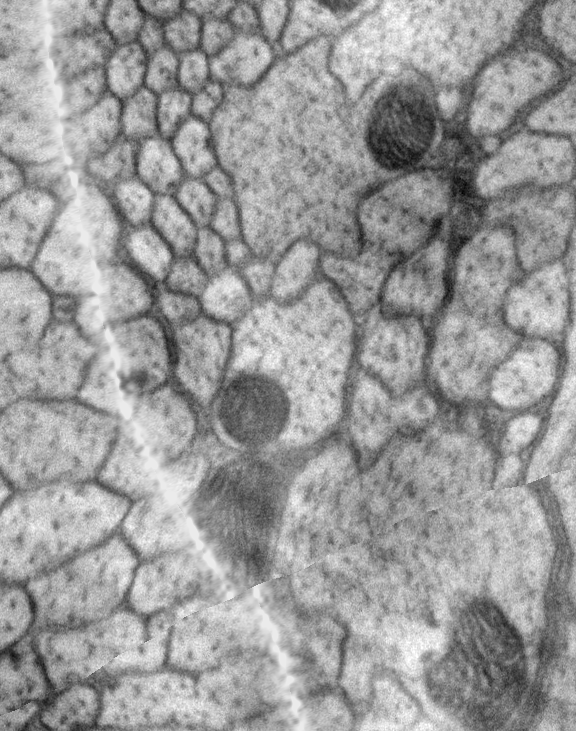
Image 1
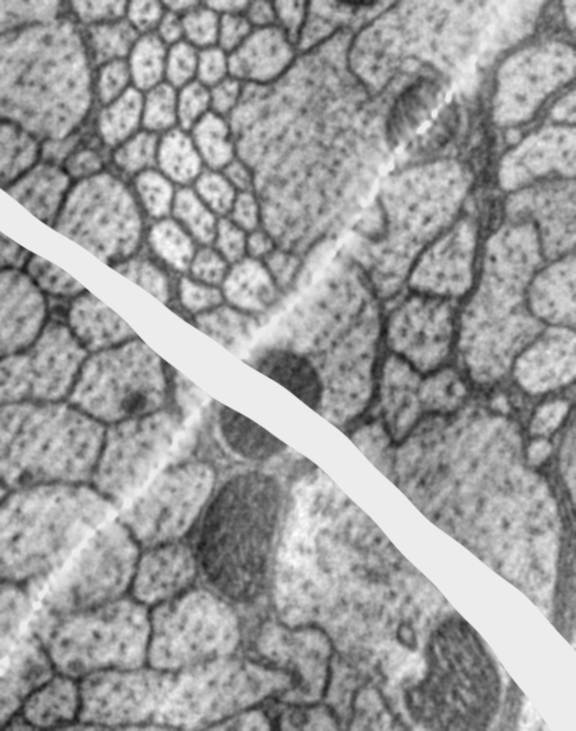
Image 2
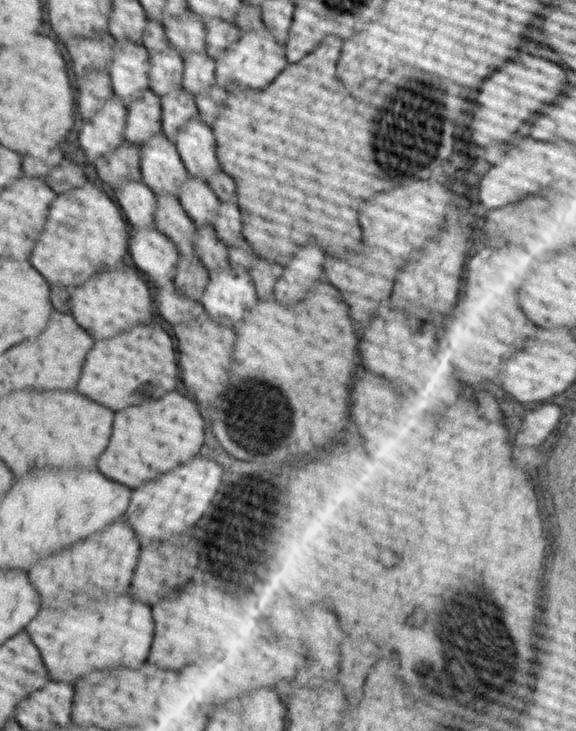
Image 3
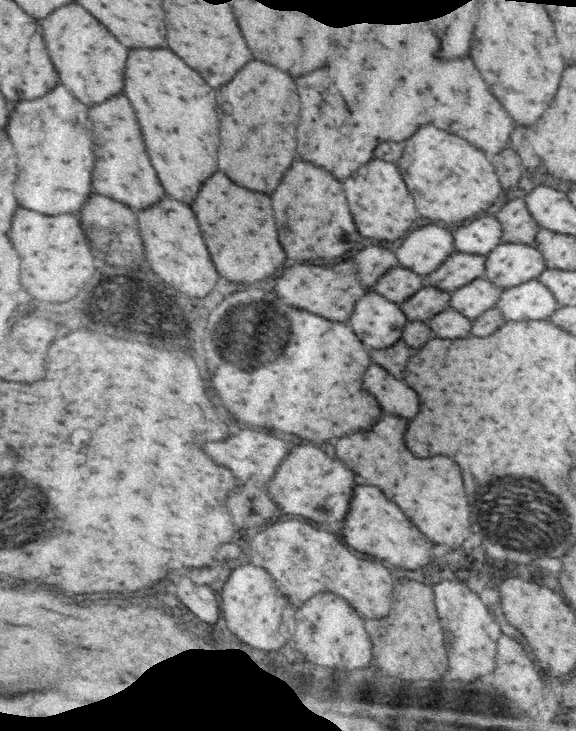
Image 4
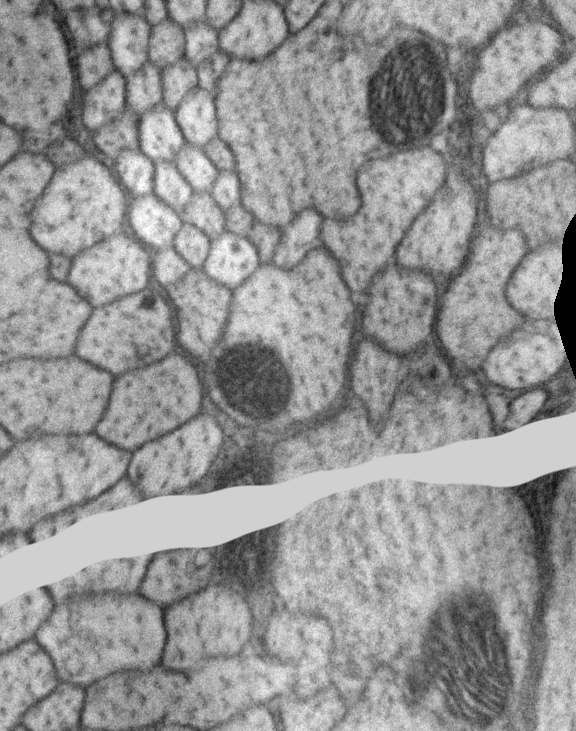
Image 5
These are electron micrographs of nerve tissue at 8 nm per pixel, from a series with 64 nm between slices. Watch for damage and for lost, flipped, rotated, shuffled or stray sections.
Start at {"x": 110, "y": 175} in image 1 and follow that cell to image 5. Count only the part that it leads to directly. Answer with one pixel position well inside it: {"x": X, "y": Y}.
{"x": 119, "y": 134}

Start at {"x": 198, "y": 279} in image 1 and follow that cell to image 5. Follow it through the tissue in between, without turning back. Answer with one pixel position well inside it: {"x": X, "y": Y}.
{"x": 192, "y": 243}

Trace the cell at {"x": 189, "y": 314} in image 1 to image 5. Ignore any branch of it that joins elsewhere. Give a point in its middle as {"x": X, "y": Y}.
{"x": 169, "y": 266}

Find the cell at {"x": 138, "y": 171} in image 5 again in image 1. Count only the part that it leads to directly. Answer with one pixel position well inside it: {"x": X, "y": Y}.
{"x": 136, "y": 203}

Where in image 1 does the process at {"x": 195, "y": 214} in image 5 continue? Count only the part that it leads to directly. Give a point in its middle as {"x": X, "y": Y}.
{"x": 209, "y": 256}

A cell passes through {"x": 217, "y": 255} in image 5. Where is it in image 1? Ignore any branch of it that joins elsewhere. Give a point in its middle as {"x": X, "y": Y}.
{"x": 225, "y": 299}

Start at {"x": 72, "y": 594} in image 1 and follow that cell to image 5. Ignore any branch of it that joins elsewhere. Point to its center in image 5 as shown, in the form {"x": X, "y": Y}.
{"x": 116, "y": 566}

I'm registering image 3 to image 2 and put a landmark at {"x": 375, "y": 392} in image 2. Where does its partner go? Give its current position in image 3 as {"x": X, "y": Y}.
{"x": 352, "y": 419}

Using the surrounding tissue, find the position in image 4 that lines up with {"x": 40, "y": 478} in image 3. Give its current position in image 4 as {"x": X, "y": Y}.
{"x": 208, "y": 115}

